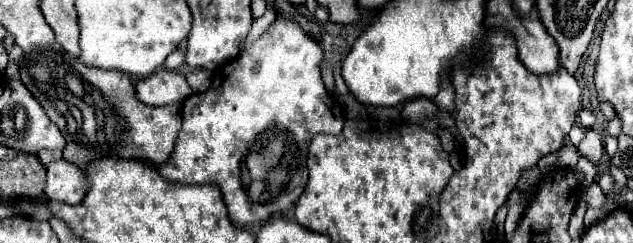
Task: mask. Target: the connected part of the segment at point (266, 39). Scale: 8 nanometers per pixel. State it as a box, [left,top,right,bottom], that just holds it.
[148,17,344,225]

